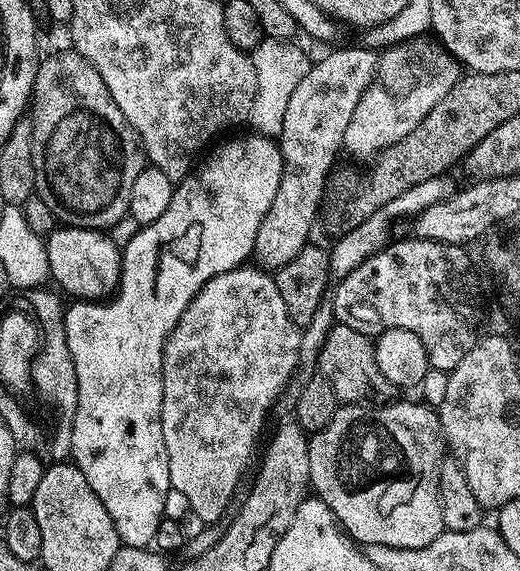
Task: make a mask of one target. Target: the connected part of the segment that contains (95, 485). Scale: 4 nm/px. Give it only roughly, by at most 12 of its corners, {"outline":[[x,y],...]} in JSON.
{"outline":[[222,139],[63,312],[71,460],[124,546],[170,489],[165,340],[253,256],[280,143]]}

